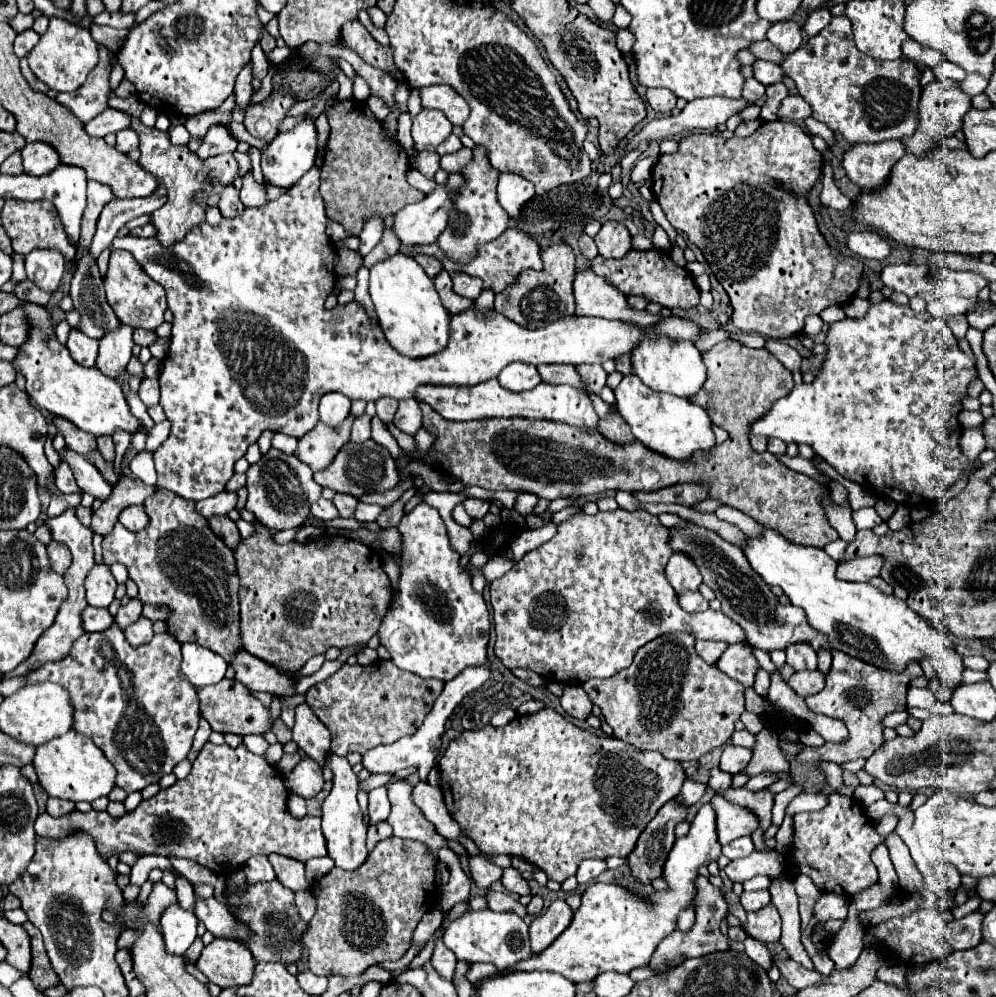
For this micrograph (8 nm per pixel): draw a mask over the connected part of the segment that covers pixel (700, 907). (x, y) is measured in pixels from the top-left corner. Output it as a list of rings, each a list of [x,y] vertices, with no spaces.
[[[697,877],[695,879],[695,925],[683,933],[683,931],[673,931],[669,937],[665,937],[653,957],[651,957],[651,965],[653,967],[659,967],[659,965],[665,965],[667,961],[671,959],[677,959],[677,957],[685,957],[685,959],[691,959],[691,957],[701,957],[701,955],[707,955],[707,953],[715,953],[715,951],[727,951],[729,949],[729,943],[727,943],[727,935],[719,935],[719,923],[721,919],[727,915],[727,901],[725,897],[721,895],[721,891],[717,887],[713,887],[707,877]]]

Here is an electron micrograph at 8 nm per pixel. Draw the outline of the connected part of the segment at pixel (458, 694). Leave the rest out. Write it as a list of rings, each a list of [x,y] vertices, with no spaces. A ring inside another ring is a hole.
[[[489,663],[483,665],[483,669],[465,669],[463,673],[459,673],[459,677],[455,677],[455,681],[449,681],[445,683],[441,695],[435,699],[435,705],[433,709],[427,713],[425,721],[421,723],[421,727],[413,733],[413,735],[405,735],[401,737],[399,741],[395,743],[389,743],[389,745],[379,745],[371,751],[367,751],[363,755],[363,767],[369,771],[369,773],[397,773],[401,769],[407,769],[407,767],[417,767],[419,769],[419,777],[421,779],[427,779],[429,771],[433,769],[435,765],[435,757],[441,749],[441,735],[443,735],[443,729],[445,729],[445,721],[449,719],[449,715],[453,713],[453,709],[459,705],[459,701],[475,691],[477,687],[481,687],[487,679],[491,677],[491,669],[489,669]]]

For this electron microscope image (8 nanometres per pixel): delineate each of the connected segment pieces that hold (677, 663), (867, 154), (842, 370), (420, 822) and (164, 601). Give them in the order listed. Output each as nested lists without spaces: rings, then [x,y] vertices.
[[[665,633],[639,649],[631,667],[615,673],[609,679],[587,679],[581,683],[593,705],[597,705],[611,725],[613,735],[641,751],[659,751],[667,759],[675,761],[695,761],[715,747],[725,745],[733,731],[735,721],[745,711],[743,687],[739,681],[721,673],[715,665],[707,665],[695,651],[695,637],[691,633]]]
[[[883,141],[879,145],[855,145],[845,153],[843,169],[863,193],[871,193],[887,183],[891,167],[903,155],[905,149],[901,141]]]
[[[883,299],[881,303],[871,303],[867,313],[863,317],[859,317],[859,319],[843,319],[839,323],[831,323],[829,331],[827,331],[825,345],[827,345],[827,353],[825,353],[823,365],[821,365],[819,373],[815,375],[815,379],[811,383],[795,385],[793,391],[787,397],[775,401],[771,411],[751,425],[751,433],[765,435],[765,437],[779,437],[785,443],[797,443],[797,445],[807,443],[815,451],[815,455],[821,457],[823,461],[827,461],[843,479],[849,479],[849,481],[865,487],[875,497],[891,499],[891,501],[895,501],[899,505],[921,505],[925,501],[943,499],[945,491],[951,489],[955,481],[959,481],[961,477],[971,473],[969,459],[961,453],[961,447],[959,447],[959,439],[961,439],[963,429],[961,429],[961,425],[957,421],[957,415],[963,409],[961,403],[967,397],[969,383],[977,379],[977,369],[975,369],[973,359],[967,357],[959,349],[957,339],[951,333],[945,319],[935,319],[927,311],[925,313],[915,313],[907,305],[897,305],[891,299]]]
[[[393,781],[389,785],[389,801],[391,801],[391,815],[387,823],[393,827],[395,837],[401,839],[415,839],[429,845],[433,853],[437,853],[441,847],[447,847],[447,839],[443,839],[433,823],[425,819],[419,807],[411,801],[413,787],[407,781]]]
[[[155,487],[155,493],[143,501],[145,513],[149,515],[149,525],[143,529],[143,537],[135,543],[141,543],[139,549],[125,549],[123,539],[103,539],[103,559],[105,563],[123,563],[129,571],[129,579],[133,579],[139,587],[137,599],[141,603],[165,607],[169,613],[167,617],[167,633],[175,635],[175,639],[183,643],[197,643],[203,645],[217,655],[221,655],[227,663],[233,661],[233,655],[243,649],[241,643],[241,629],[239,629],[239,577],[235,567],[233,551],[211,533],[207,519],[195,511],[195,501],[183,501],[179,495]]]

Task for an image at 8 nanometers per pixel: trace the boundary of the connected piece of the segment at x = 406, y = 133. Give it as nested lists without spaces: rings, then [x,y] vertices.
[[[401,113],[399,115],[399,129],[397,129],[397,139],[405,149],[413,147],[413,139],[411,139],[411,117],[409,113]]]

